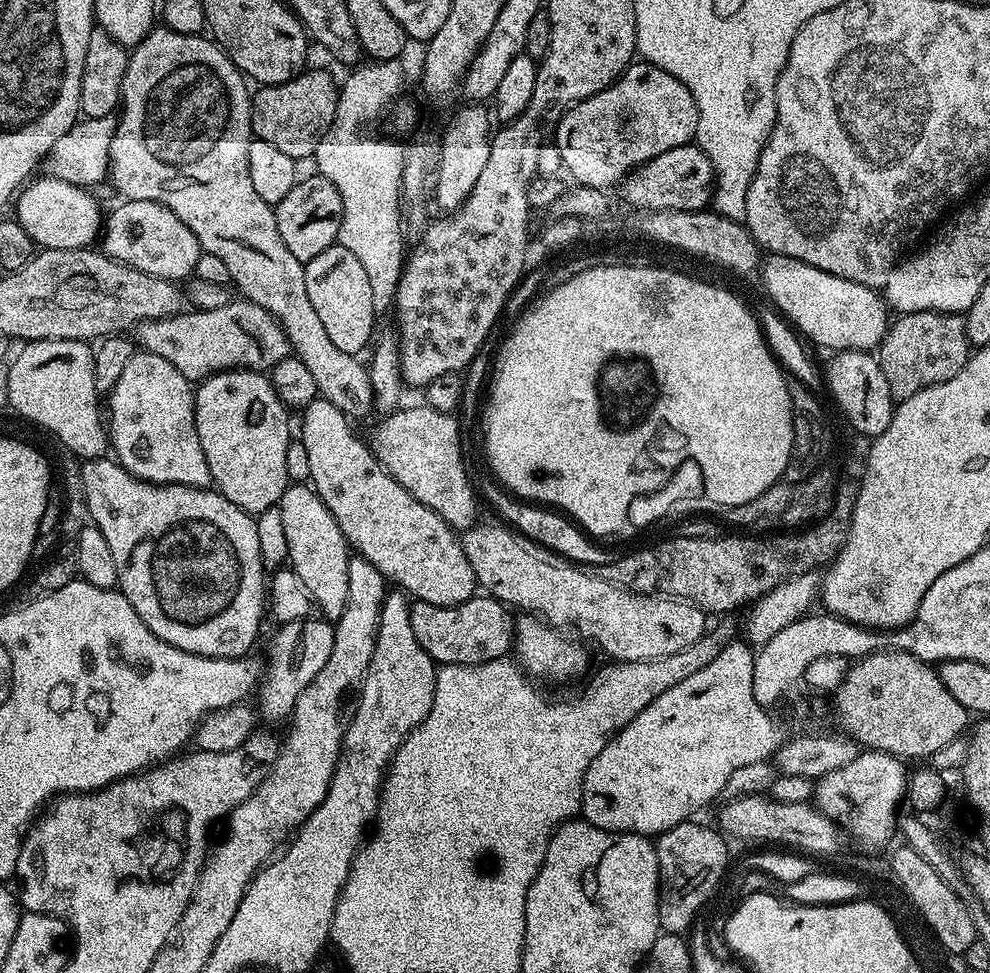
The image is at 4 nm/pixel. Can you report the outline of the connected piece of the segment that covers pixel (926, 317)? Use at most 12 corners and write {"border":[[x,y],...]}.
{"border":[[905,312],[878,349],[896,402],[966,366],[963,315]]}

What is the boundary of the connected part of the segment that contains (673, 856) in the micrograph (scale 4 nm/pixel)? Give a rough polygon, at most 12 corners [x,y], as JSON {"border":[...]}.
{"border":[[695,819],[654,840],[658,918],[684,934],[728,864],[725,837]]}

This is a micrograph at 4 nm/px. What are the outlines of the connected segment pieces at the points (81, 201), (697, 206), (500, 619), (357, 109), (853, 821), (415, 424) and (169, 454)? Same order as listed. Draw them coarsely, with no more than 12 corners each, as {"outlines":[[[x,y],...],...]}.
{"outlines":[[[58,178],[33,179],[14,219],[33,245],[95,245],[100,204]],[[694,142],[629,172],[625,202],[707,209],[714,166]],[[487,594],[413,599],[418,646],[441,664],[509,655],[514,620]],[[400,60],[353,67],[315,171],[342,194],[338,243],[380,314],[406,256],[405,149],[367,136],[404,84]],[[861,751],[814,804],[868,850],[895,835],[908,769]],[[427,406],[372,432],[376,460],[453,530],[477,523],[460,424]],[[138,350],[106,396],[111,451],[151,484],[212,484],[193,381]]]}

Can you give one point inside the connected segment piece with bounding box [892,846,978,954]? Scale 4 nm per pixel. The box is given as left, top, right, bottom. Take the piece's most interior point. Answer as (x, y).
(946, 913)

